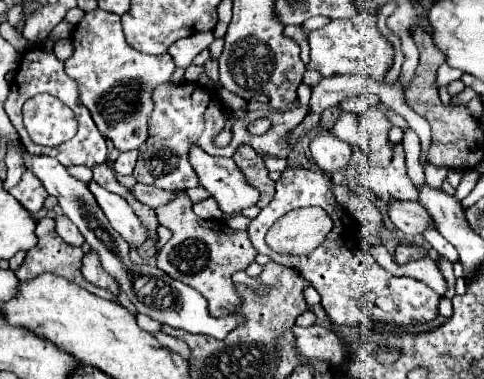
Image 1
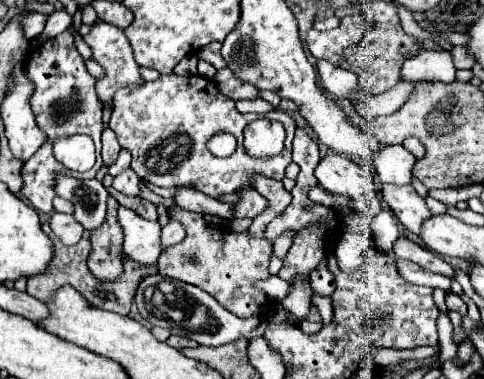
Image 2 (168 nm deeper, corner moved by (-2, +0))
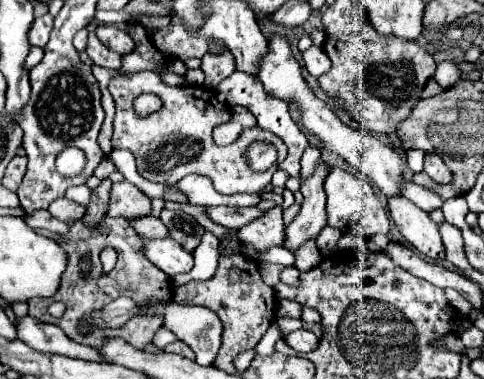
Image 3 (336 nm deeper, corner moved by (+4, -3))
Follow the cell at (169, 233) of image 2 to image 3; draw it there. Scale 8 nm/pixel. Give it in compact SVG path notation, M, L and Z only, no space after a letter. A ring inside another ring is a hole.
M162 209L160 213L162 223L168 227L170 237L174 241L178 241L186 251L194 251L200 243L200 237L204 235L204 227L188 213L184 211L170 211L170 209Z

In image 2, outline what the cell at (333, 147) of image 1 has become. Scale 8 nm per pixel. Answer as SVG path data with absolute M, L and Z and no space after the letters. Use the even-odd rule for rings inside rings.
M328 154L316 166L318 184L332 194L350 198L350 208L366 216L380 214L382 206L374 186L374 178L360 164L340 154Z

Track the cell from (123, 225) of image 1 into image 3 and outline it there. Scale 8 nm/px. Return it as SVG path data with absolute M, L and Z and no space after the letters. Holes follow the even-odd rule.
M142 237L142 253L156 267L160 267L168 277L190 271L194 265L194 257L170 237L168 239L144 239Z

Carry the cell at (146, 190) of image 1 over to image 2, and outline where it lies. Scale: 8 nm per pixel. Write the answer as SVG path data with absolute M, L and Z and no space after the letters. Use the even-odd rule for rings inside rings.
M180 190L174 196L176 206L190 210L190 212L200 212L200 214L212 214L224 220L232 220L234 218L234 204L226 204L222 200L216 200L212 196L206 196L204 192L198 190Z

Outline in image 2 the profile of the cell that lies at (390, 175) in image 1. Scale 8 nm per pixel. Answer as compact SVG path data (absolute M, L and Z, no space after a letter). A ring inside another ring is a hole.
M384 184L382 186L382 198L390 206L390 210L398 216L404 228L420 236L422 220L430 218L430 210L424 202L422 196L414 190L414 186L392 186Z

